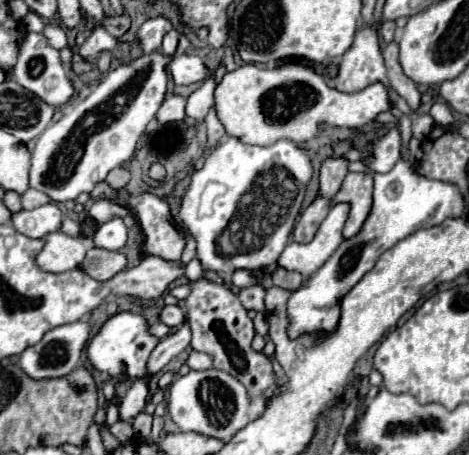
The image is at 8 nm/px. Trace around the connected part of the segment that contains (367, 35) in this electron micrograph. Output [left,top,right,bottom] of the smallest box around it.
[334,25,412,117]

